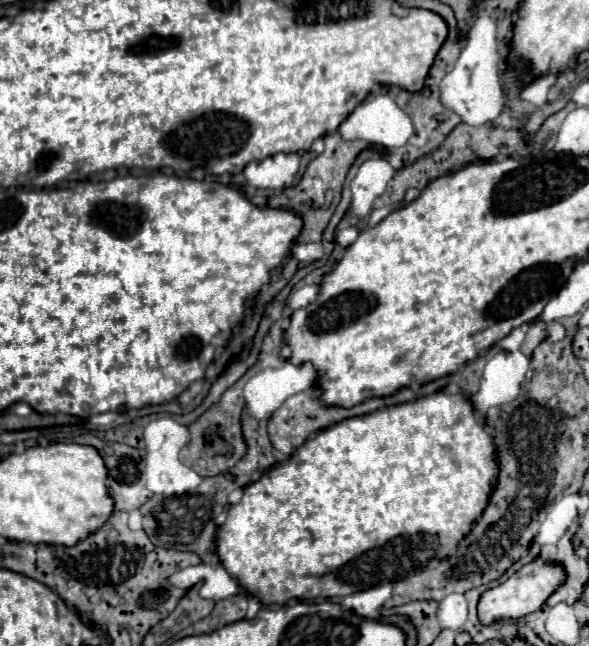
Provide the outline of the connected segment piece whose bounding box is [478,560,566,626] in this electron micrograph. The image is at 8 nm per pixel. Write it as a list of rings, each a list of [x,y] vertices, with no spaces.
[[[532,560],[530,564],[514,572],[506,582],[482,592],[478,600],[478,618],[484,626],[490,626],[500,620],[510,620],[510,618],[518,620],[530,612],[536,612],[564,580],[566,580],[566,572],[560,564],[542,564],[538,560]]]

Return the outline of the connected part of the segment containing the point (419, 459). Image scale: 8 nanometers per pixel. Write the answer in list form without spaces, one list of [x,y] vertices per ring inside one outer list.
[[[434,392],[416,402],[406,402],[398,406],[390,406],[384,410],[376,410],[372,414],[356,416],[342,420],[338,424],[328,426],[324,432],[318,432],[308,444],[302,444],[288,462],[276,464],[272,470],[264,472],[258,480],[242,488],[242,498],[238,504],[228,506],[228,518],[216,532],[216,554],[220,564],[226,568],[230,576],[234,576],[242,588],[242,592],[256,596],[262,604],[286,604],[292,598],[298,600],[314,600],[314,598],[336,598],[348,596],[360,590],[368,590],[372,586],[384,582],[396,582],[406,574],[418,572],[432,558],[446,558],[456,544],[470,532],[474,520],[488,506],[488,498],[496,484],[496,450],[492,438],[486,434],[484,424],[476,422],[476,414],[466,394],[444,394]]]

